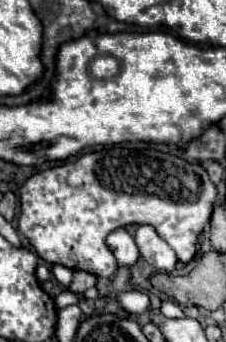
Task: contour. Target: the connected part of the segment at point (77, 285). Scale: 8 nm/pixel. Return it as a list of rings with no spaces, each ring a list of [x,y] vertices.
[[[76,271],[74,273],[74,279],[72,279],[72,283],[70,283],[70,291],[74,291],[74,293],[84,293],[86,289],[90,289],[90,287],[94,287],[96,285],[96,277],[92,275],[92,273],[86,273],[86,271]]]

